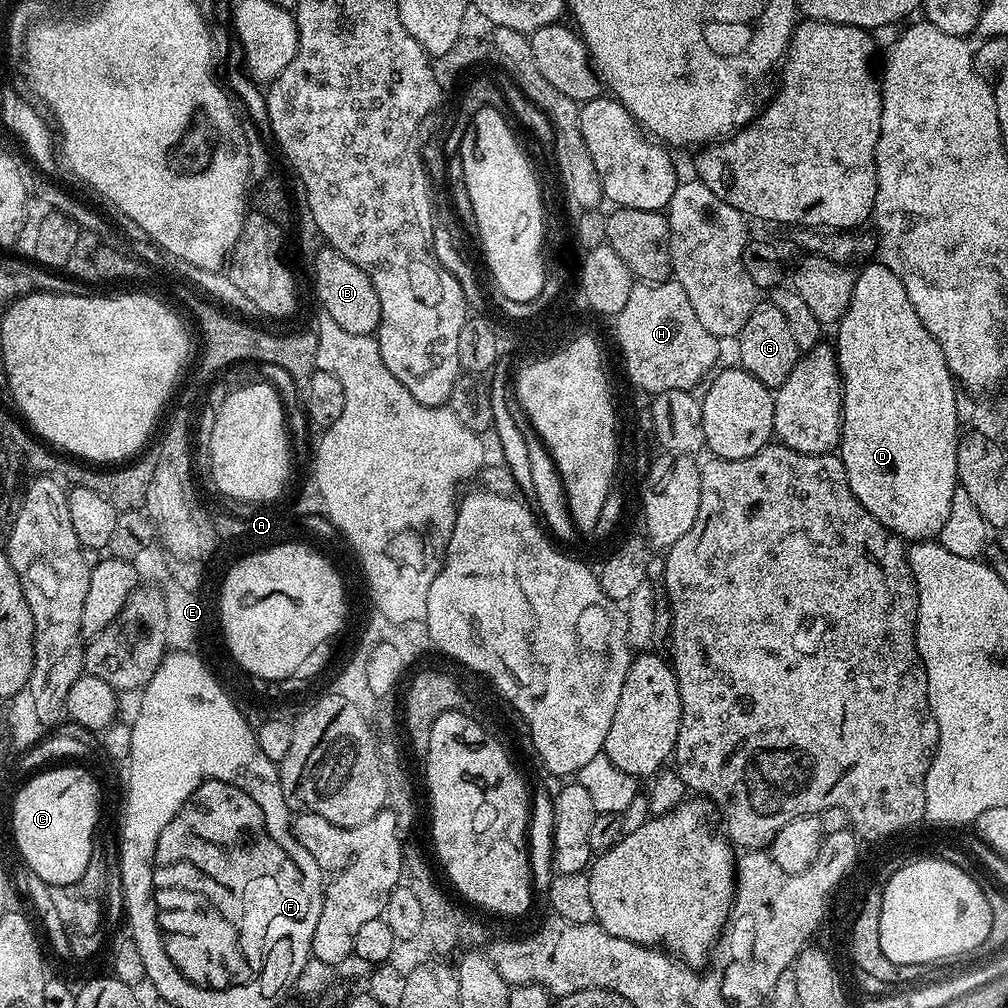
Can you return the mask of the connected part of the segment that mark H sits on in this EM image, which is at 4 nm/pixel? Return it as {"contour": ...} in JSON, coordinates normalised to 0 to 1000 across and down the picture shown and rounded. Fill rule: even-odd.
{"contour":[[[670,278],[628,281],[624,299],[609,321],[624,377],[646,392],[661,387],[686,388],[713,360],[714,335],[696,323],[681,288]]]}

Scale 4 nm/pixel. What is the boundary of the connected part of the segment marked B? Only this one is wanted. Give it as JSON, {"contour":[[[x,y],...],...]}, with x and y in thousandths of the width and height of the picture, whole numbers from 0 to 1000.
{"contour":[[[324,244],[309,262],[313,269],[313,294],[324,313],[331,315],[331,319],[335,319],[335,323],[339,323],[339,327],[344,327],[346,331],[370,332],[377,321],[377,301],[365,273],[355,268],[347,256]]]}

